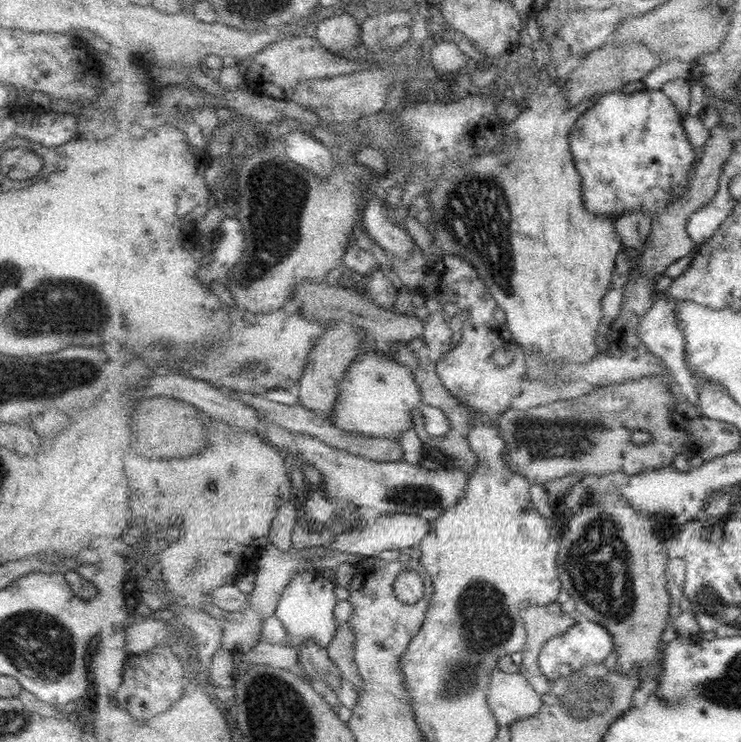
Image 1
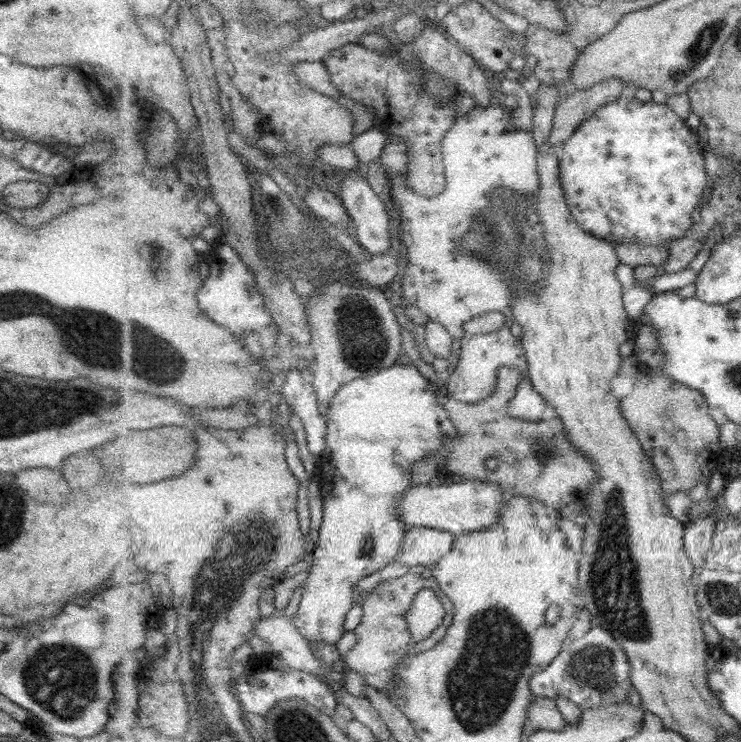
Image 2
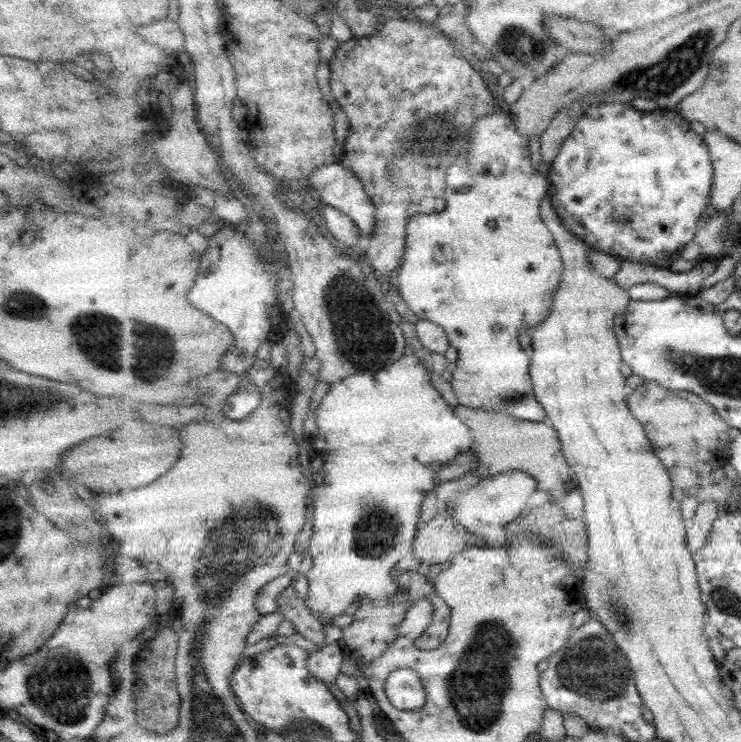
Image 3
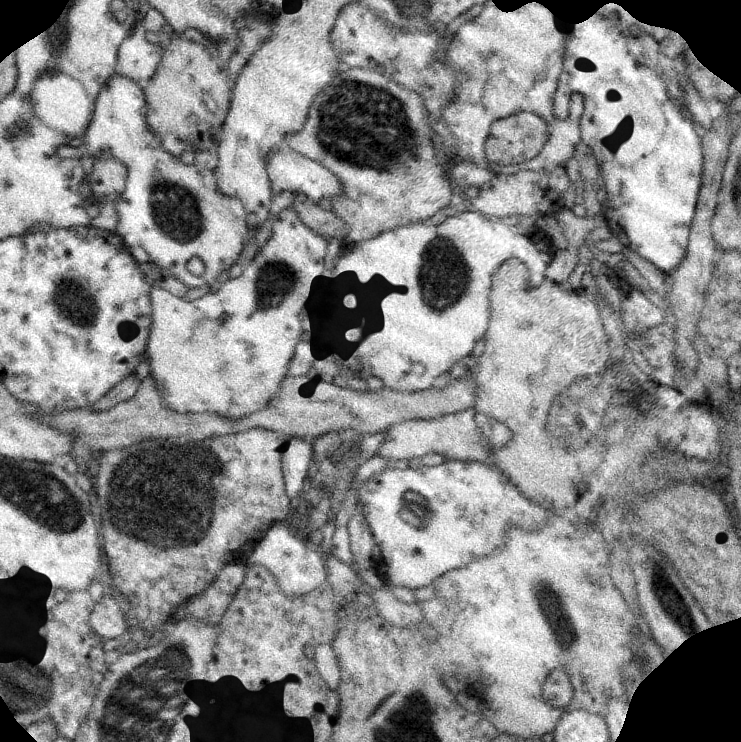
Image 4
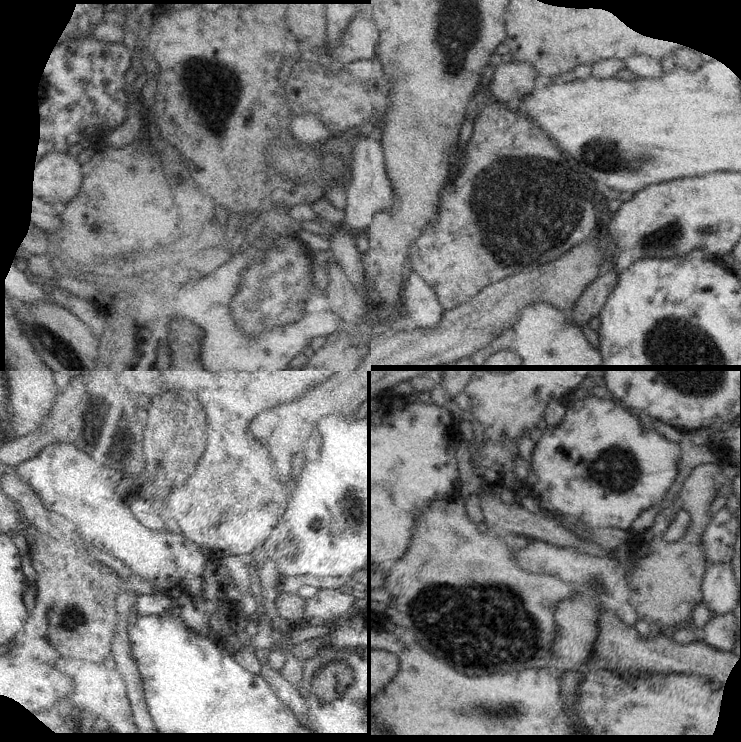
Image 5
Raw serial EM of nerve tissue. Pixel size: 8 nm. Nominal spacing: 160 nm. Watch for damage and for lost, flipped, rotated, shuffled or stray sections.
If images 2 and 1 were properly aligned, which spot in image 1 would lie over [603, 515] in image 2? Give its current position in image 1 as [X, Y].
[587, 502]

